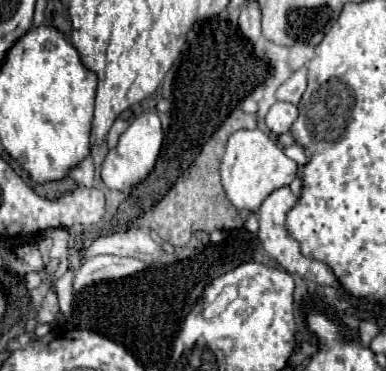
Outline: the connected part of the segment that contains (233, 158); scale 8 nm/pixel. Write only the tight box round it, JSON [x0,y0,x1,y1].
[221,128,297,210]

